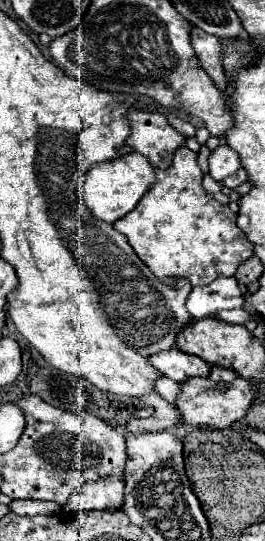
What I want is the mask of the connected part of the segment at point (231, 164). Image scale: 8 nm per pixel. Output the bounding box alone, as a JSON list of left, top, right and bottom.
[209,146,243,182]

